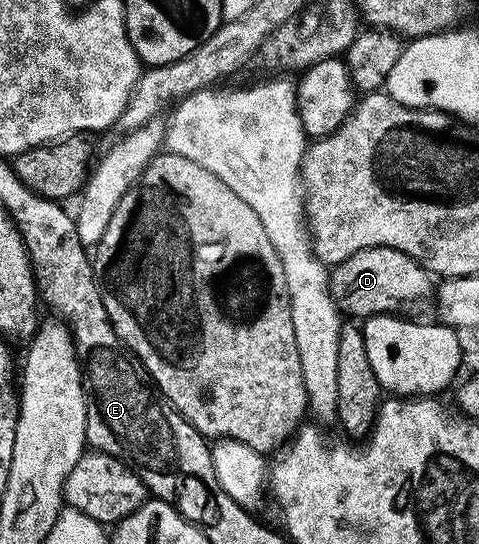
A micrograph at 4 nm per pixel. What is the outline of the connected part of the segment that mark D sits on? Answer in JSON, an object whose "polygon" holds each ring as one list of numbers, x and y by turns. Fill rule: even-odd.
{"polygon":[[371,245,369,249,356,251,356,255,346,257,340,264,333,266,329,274,330,295,335,299,343,297,346,300,347,311,354,317,370,317,373,313,386,313,389,309,396,309,401,304,406,305,409,301,418,301,421,297,428,296,429,293,431,296,435,289,435,274,425,269,421,261,408,256,404,251,383,245]]}

